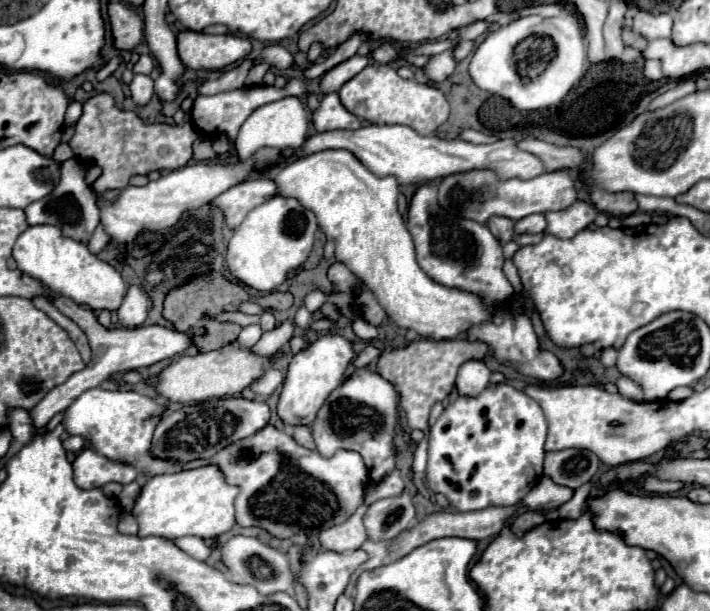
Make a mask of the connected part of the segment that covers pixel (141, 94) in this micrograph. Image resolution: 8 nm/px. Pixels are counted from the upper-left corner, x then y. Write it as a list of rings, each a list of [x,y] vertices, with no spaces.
[[[136,74],[132,84],[130,84],[130,92],[132,92],[132,100],[138,106],[144,106],[150,102],[150,98],[154,96],[154,82],[150,76],[146,74]]]

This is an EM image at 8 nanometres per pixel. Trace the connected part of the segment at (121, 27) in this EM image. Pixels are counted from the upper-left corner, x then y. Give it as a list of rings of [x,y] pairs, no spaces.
[[[122,2],[110,4],[108,6],[108,14],[110,14],[112,36],[114,36],[116,48],[132,51],[131,62],[133,64],[136,63],[140,55],[133,50],[134,46],[140,44],[140,40],[144,36],[142,20],[138,18],[138,14],[136,14],[136,10],[132,6],[126,6]]]

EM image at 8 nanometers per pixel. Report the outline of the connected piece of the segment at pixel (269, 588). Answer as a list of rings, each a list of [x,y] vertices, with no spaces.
[[[234,536],[222,546],[222,564],[230,570],[230,580],[236,584],[250,584],[260,594],[274,594],[274,592],[292,592],[294,576],[290,572],[288,556],[262,544],[258,538],[248,536]]]

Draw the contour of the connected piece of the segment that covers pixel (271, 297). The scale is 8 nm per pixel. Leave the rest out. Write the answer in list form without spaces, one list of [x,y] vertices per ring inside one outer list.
[[[272,292],[262,298],[262,306],[270,310],[288,310],[292,306],[292,294],[290,292]]]

